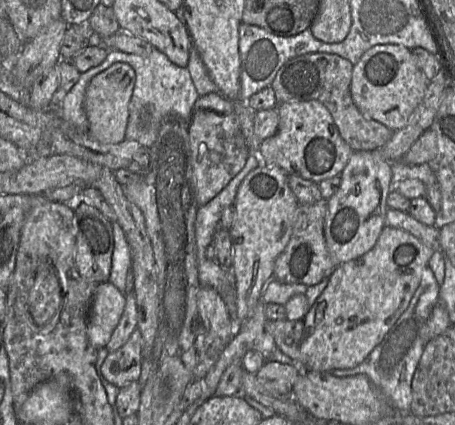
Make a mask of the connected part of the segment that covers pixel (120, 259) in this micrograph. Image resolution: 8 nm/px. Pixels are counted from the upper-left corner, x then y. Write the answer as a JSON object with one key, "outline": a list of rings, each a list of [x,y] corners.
{"outline":[[[117,221],[113,223],[114,249],[109,282],[123,293],[133,292],[130,249],[125,234]]]}

